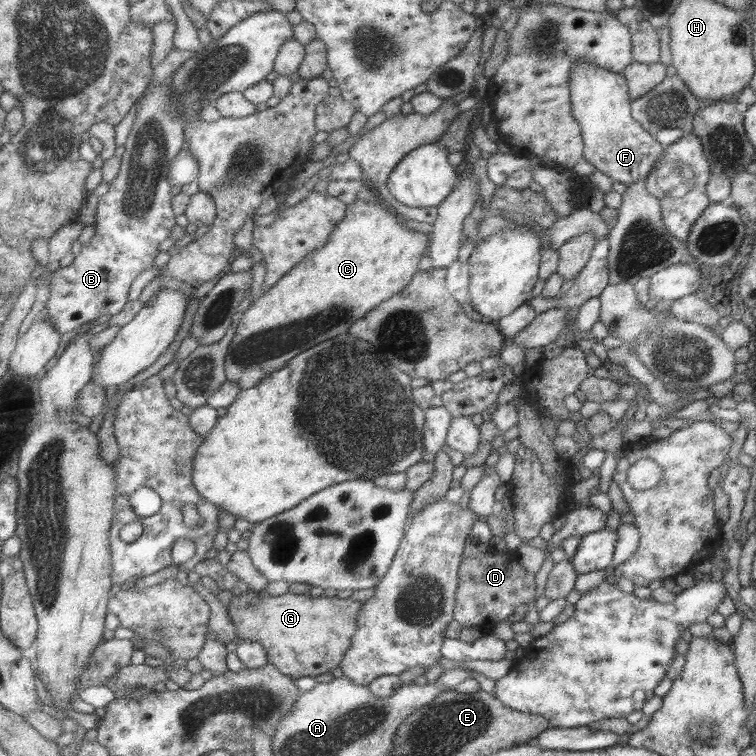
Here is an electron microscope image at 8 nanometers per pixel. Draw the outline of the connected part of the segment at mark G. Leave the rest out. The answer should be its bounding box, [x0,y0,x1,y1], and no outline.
[227,590,363,679]

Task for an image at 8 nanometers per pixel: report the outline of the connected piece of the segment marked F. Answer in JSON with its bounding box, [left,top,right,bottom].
[567,63,663,185]

